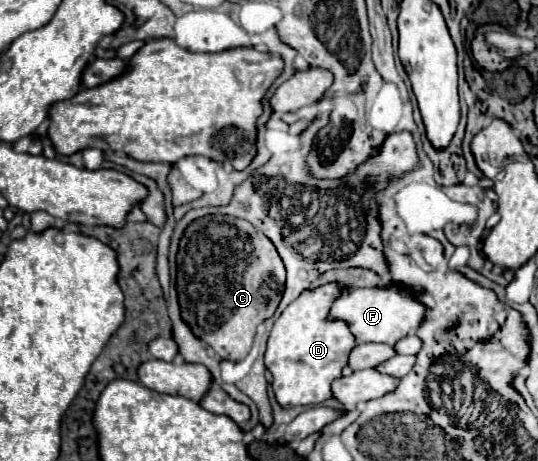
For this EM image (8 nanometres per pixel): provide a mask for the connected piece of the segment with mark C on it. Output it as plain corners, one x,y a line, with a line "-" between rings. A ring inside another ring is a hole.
223,214
205,216
189,224
181,240
183,242
179,242
179,252
175,258
177,262
175,286
179,296
181,318
199,340
203,340
205,344
209,344
209,348
213,348
213,352
221,360
241,362
251,350
257,326
267,318
271,318
277,310
277,304
285,288
283,260
279,258
273,242
267,236
259,234
249,222

